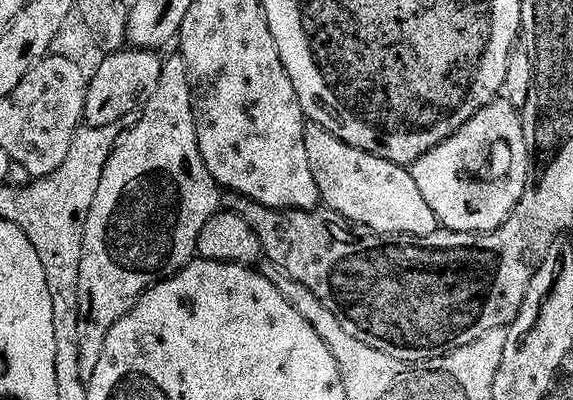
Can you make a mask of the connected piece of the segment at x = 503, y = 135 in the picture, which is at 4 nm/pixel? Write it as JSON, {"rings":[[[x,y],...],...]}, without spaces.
{"rings":[[[506,101],[491,102],[482,108],[456,134],[451,134],[442,144],[426,152],[410,167],[414,184],[422,192],[426,204],[434,212],[443,229],[467,234],[491,234],[514,212],[522,200],[530,177],[530,155],[524,139],[524,119],[521,111]]]}

